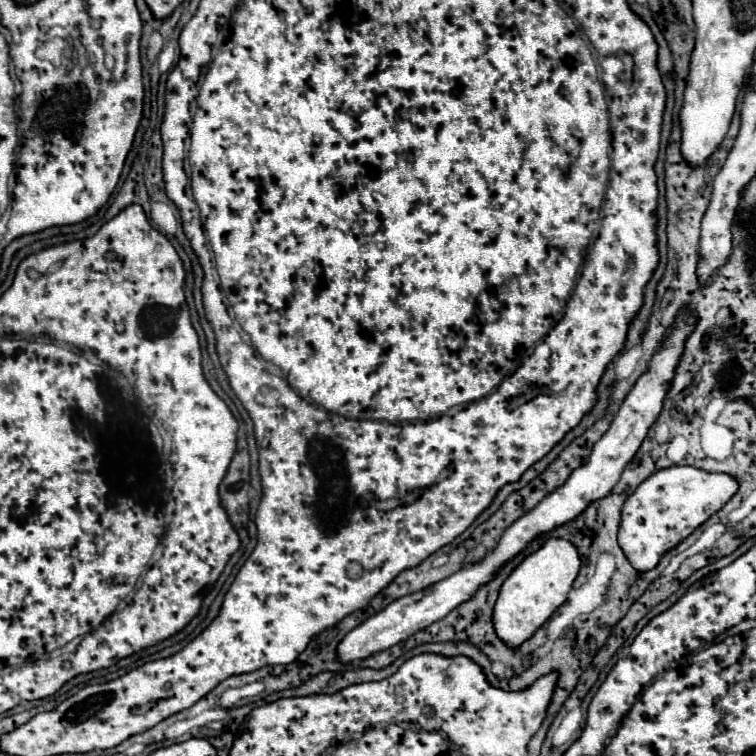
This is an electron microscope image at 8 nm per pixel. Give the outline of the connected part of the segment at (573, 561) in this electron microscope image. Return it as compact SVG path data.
M550 538L538 552L526 556L522 564L502 584L500 598L494 606L494 630L498 638L512 648L518 648L524 640L528 640L534 630L546 624L548 618L558 610L558 606L566 602L578 570L578 550L562 538Z

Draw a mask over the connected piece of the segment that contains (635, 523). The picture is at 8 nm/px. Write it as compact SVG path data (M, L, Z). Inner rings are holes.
M670 466L646 478L624 502L618 544L638 572L658 566L660 558L716 514L734 494L738 482L730 474L712 474L692 466Z

